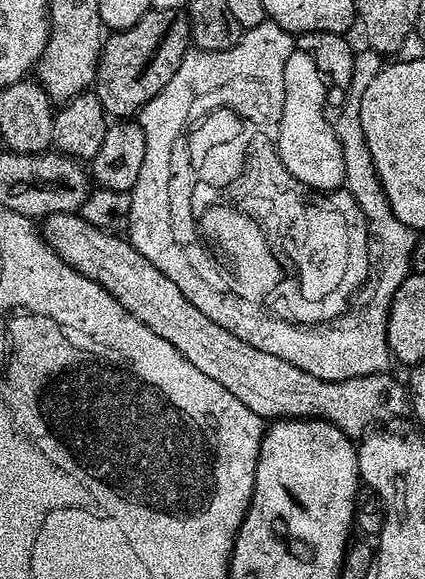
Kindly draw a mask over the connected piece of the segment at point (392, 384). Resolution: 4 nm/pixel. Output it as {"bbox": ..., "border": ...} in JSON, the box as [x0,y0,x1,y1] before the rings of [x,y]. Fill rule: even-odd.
{"bbox":[42,212,409,438],"border":[[[75,212],[50,214],[49,216],[43,217],[42,235],[44,241],[48,243],[48,247],[53,248],[58,256],[62,258],[62,262],[66,262],[74,270],[78,270],[78,274],[82,274],[91,280],[97,280],[97,282],[99,282],[100,285],[103,286],[103,288],[106,289],[106,291],[108,291],[122,307],[125,307],[126,310],[138,320],[138,322],[142,322],[143,326],[146,326],[150,330],[154,330],[154,333],[158,334],[159,338],[162,338],[166,342],[170,342],[170,345],[174,346],[175,350],[178,350],[178,354],[182,354],[182,358],[186,358],[186,362],[190,362],[193,366],[198,366],[198,370],[202,370],[202,374],[206,374],[206,378],[218,382],[218,386],[226,386],[226,390],[230,390],[230,394],[234,394],[234,398],[238,398],[238,402],[242,402],[250,409],[250,411],[254,414],[258,414],[262,418],[315,418],[317,420],[327,420],[328,423],[333,424],[338,430],[345,432],[349,438],[360,438],[363,437],[373,426],[379,425],[376,424],[379,420],[392,420],[395,416],[409,415],[409,393],[406,391],[405,385],[403,388],[403,386],[392,377],[392,374],[360,376],[357,380],[323,380],[314,374],[310,374],[306,370],[302,370],[298,366],[294,366],[290,362],[286,362],[286,358],[277,358],[275,354],[270,354],[266,350],[257,350],[255,346],[250,346],[250,342],[242,342],[242,338],[236,337],[235,334],[230,334],[230,330],[225,330],[223,326],[218,326],[218,322],[213,322],[211,318],[208,318],[206,314],[202,312],[202,310],[198,310],[198,306],[194,306],[194,302],[190,302],[190,298],[186,298],[182,294],[182,290],[178,290],[178,286],[174,286],[174,282],[170,282],[170,278],[166,278],[166,274],[162,274],[162,270],[158,270],[150,262],[146,262],[146,258],[142,258],[142,254],[138,254],[138,250],[134,247],[132,241],[125,238],[123,235],[115,232],[103,232],[98,226],[86,222],[83,216]]]}

